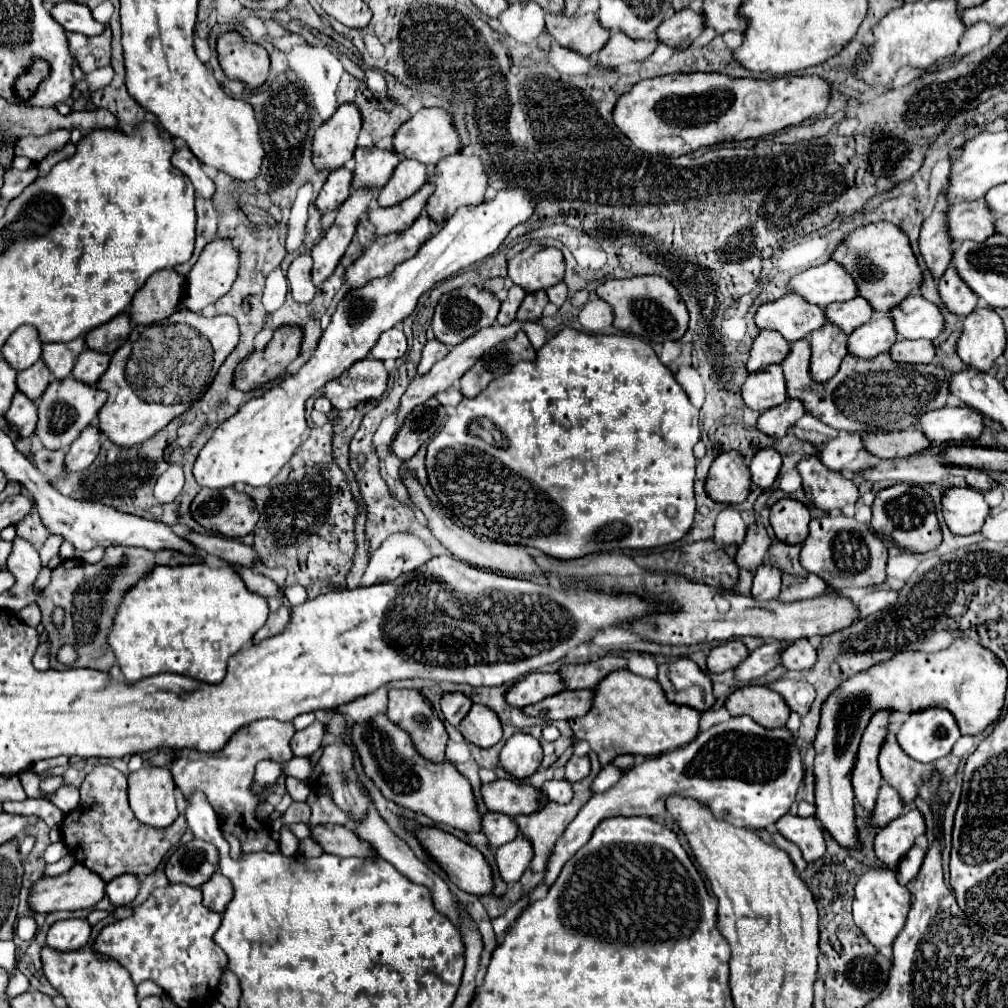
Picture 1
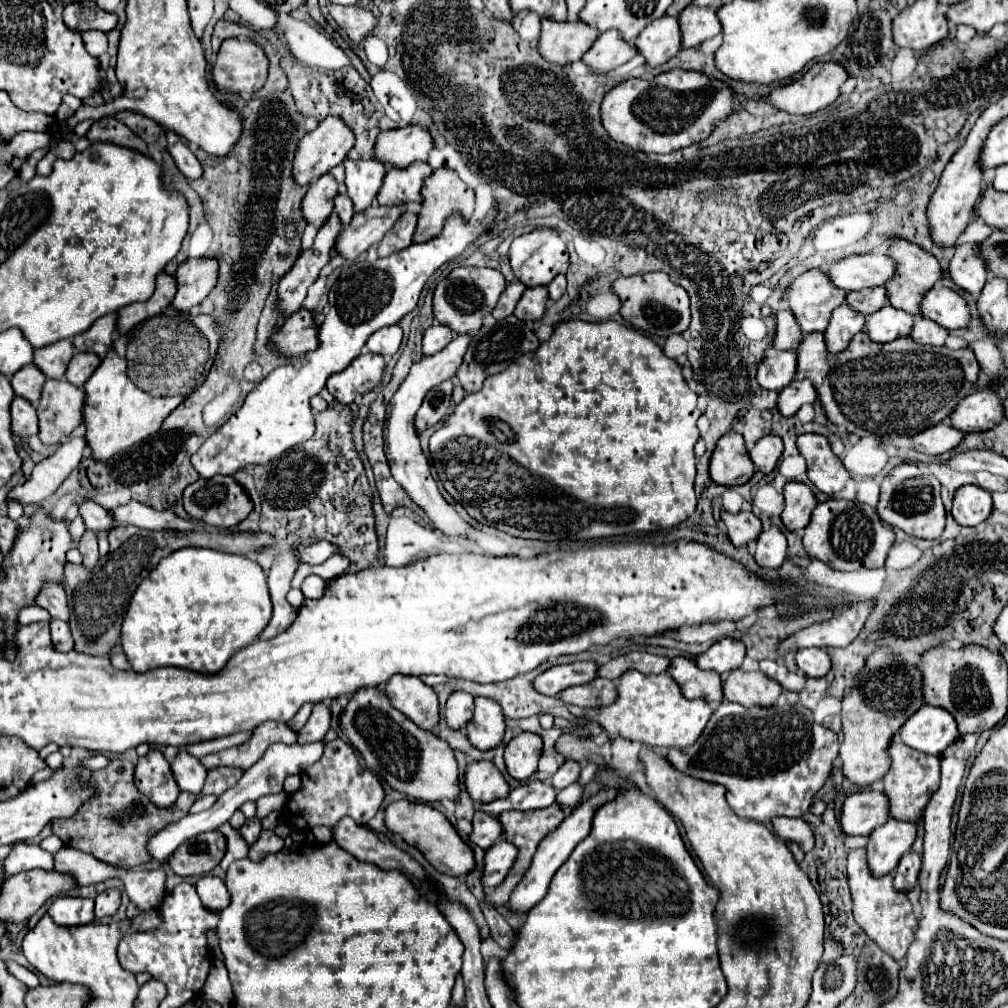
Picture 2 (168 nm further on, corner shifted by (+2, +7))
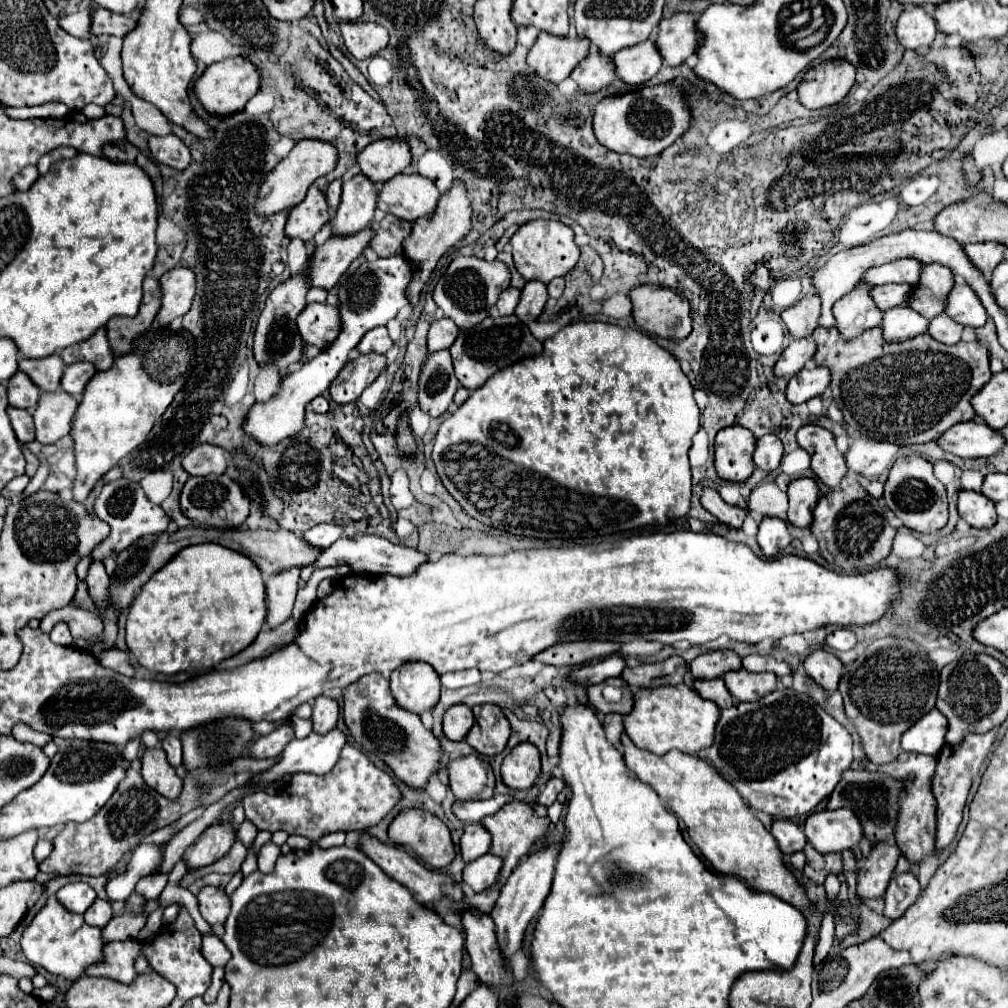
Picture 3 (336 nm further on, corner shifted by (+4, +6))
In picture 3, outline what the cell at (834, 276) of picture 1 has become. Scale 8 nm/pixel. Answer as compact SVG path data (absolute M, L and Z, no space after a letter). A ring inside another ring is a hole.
M898 259L880 267L872 267L864 273L864 281L870 287L878 287L878 285L886 285L886 283L908 283L908 285L916 285L918 281L918 273L920 273L920 261L916 259Z

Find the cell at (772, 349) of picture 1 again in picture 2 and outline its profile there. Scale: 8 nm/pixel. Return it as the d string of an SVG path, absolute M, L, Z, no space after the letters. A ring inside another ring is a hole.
M780 310L776 314L776 338L774 338L774 348L776 350L796 350L804 338L802 330L798 330L798 322L790 310Z

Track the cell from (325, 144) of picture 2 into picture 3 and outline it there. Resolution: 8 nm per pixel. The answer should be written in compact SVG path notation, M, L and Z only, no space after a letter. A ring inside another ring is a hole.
M302 139L296 143L296 147L288 153L286 159L282 159L274 171L264 181L264 187L260 187L260 199L256 211L262 215L272 215L280 209L290 209L298 205L304 197L308 187L322 175L328 175L338 165L338 149L330 141L322 139Z

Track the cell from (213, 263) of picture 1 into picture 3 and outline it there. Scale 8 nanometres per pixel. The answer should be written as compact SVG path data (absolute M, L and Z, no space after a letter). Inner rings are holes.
M174 267L162 275L162 307L158 313L160 325L168 325L172 319L184 315L196 293L196 273L188 267Z

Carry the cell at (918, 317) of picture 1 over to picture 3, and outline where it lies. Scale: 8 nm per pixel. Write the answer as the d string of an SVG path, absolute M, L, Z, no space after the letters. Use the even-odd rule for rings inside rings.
M954 285L946 299L944 313L964 327L982 327L986 323L986 311L968 285Z

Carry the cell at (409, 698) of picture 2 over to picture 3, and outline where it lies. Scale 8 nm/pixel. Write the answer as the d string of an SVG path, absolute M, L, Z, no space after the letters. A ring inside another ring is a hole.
M406 663L390 675L396 705L416 715L434 709L440 697L440 679L426 663Z

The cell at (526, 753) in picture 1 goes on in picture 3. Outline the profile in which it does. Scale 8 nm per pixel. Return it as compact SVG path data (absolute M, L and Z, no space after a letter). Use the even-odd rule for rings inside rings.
M532 743L516 745L502 763L502 779L510 789L530 789L540 773L540 753Z

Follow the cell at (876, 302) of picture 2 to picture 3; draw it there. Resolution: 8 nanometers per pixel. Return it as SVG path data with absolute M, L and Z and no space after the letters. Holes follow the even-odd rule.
M906 283L904 285L880 285L880 287L870 289L870 297L874 299L876 307L880 307L880 311L908 303L910 293L912 293L912 285L906 285Z

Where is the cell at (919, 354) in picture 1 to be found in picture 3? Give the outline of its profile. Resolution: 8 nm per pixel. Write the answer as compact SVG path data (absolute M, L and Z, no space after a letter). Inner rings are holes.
M942 313L942 315L936 315L936 317L930 321L926 333L928 333L932 339L944 343L944 345L954 345L954 343L960 341L962 329L964 329L964 327L956 325L954 319L950 319L948 315Z

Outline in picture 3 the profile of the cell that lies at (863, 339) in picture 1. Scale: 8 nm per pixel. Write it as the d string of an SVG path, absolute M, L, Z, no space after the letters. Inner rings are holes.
M898 305L898 307L884 311L884 319L880 325L882 337L886 343L912 339L924 333L926 327L928 327L928 321L916 311L912 311L908 305Z

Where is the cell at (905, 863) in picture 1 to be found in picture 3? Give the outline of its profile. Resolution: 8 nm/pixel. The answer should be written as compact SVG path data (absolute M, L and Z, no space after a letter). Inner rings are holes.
M910 871L894 875L884 895L884 901L886 901L884 915L890 919L898 919L916 901L920 891L922 891L920 883Z

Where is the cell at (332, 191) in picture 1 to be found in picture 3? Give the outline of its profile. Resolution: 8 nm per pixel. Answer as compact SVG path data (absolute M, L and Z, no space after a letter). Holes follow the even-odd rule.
M312 185L304 201L290 209L290 215L286 221L286 235L290 239L298 237L302 241L310 241L326 221L328 221L326 197L316 185Z

